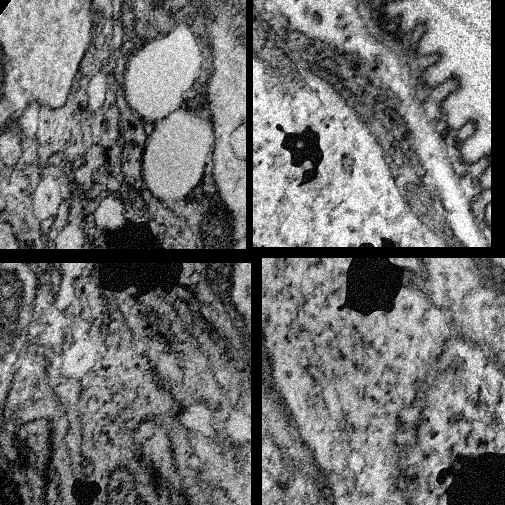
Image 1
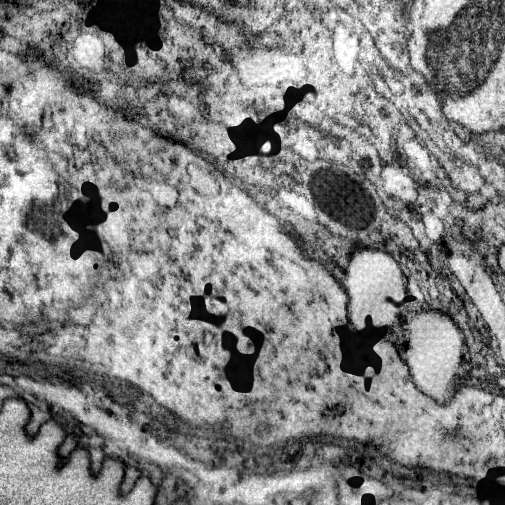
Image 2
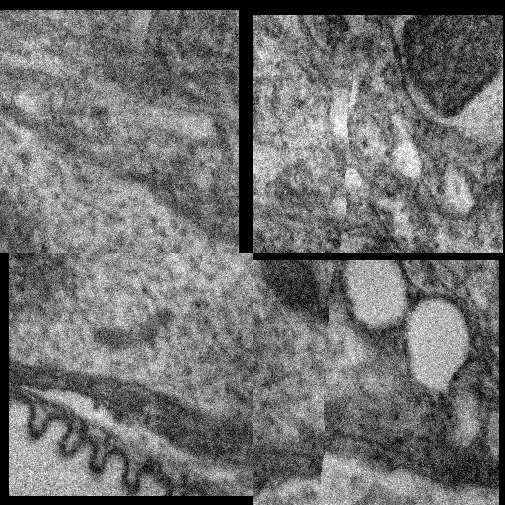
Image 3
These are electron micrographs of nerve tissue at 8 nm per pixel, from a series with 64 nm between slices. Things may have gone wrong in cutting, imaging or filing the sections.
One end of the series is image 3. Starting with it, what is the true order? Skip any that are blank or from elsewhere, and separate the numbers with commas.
3, 1, 2

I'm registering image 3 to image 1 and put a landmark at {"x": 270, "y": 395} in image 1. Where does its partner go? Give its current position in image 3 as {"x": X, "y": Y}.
{"x": 162, "y": 177}

